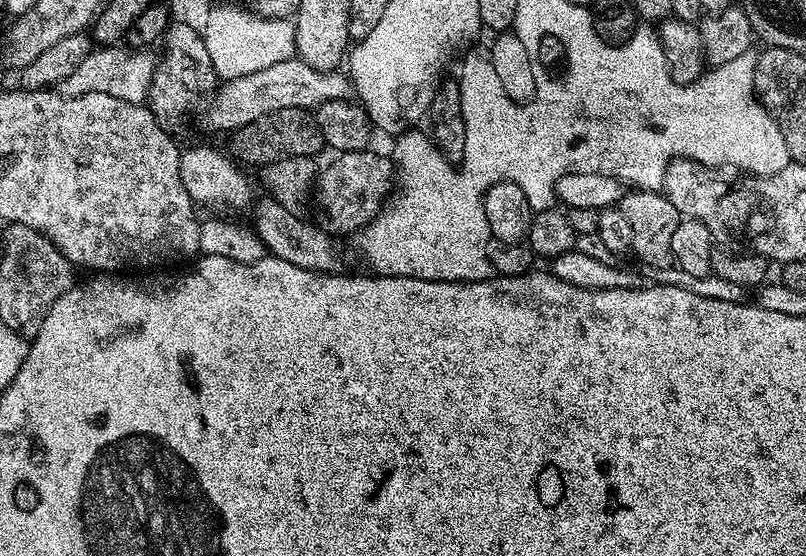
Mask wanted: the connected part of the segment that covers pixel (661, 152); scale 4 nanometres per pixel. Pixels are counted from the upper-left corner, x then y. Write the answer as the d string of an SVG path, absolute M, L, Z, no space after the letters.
M657 35L652 40L652 52L656 52L656 124L608 124L608 128L532 128L532 124L524 124L524 112L520 112L520 105L517 101L509 99L506 90L502 90L502 82L496 80L496 75L492 69L491 59L487 55L484 56L468 56L464 60L464 65L460 68L460 88L458 96L460 104L458 110L462 114L465 122L465 131L463 133L462 161L460 169L456 169L453 162L447 155L444 155L437 147L436 141L429 135L427 131L416 132L417 130L404 130L395 137L396 149L390 152L391 159L394 161L395 167L398 169L398 192L400 188L400 196L393 195L391 199L384 204L373 218L364 228L355 233L354 240L360 247L362 255L368 259L372 266L373 273L382 276L413 276L414 278L422 278L423 280L455 280L457 282L471 282L473 280L487 280L493 275L494 269L491 264L491 258L488 256L488 245L490 243L490 235L487 226L487 220L484 217L484 195L496 183L504 180L510 183L517 183L526 195L530 198L536 196L551 197L556 191L556 183L563 175L566 174L590 174L597 172L598 174L615 176L624 186L631 186L636 190L658 190L664 185L664 171L677 158L685 160L695 160L697 164L704 164L708 168L717 170L732 169L739 170L744 174L754 176L772 176L778 170L782 170L790 162L788 151L786 150L786 142L782 138L780 128L774 122L774 118L760 105L756 99L754 92L754 66L756 65L756 56L751 51L743 52L741 56L735 56L732 60L728 60L725 64L716 64L712 69L705 71L700 79L694 81L693 84L677 84L668 73L668 63L666 56L662 54L662 46L660 45L660 37Z

